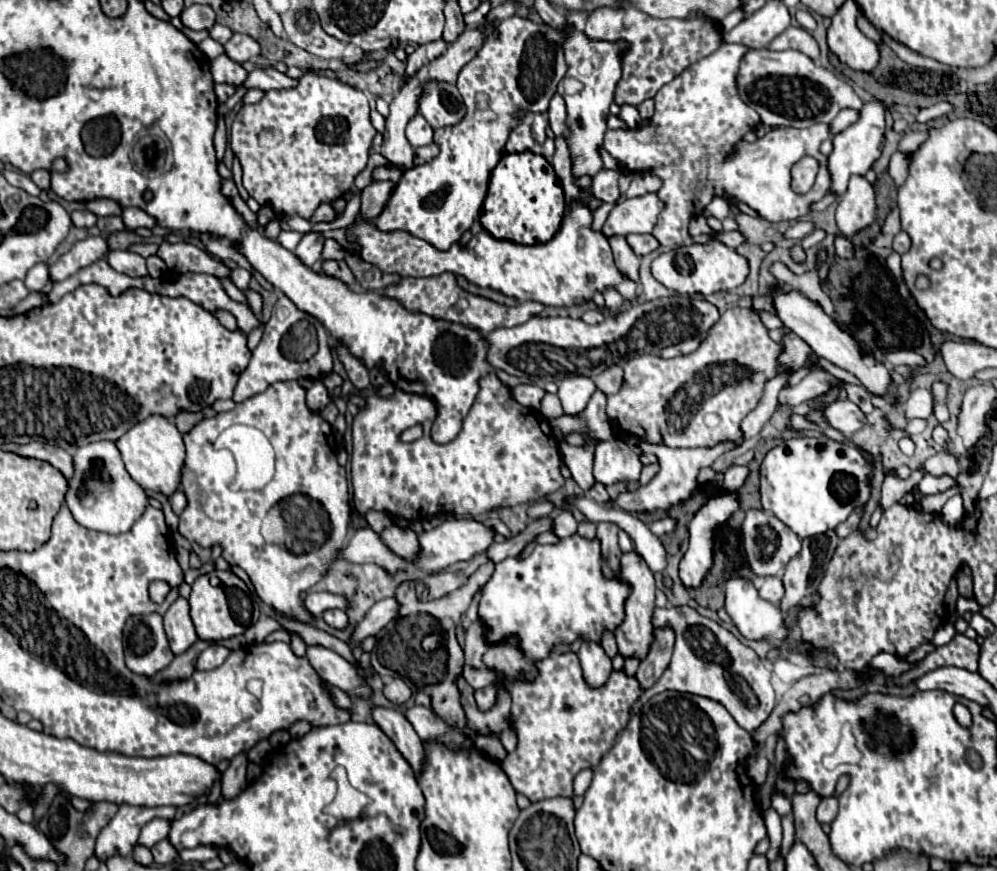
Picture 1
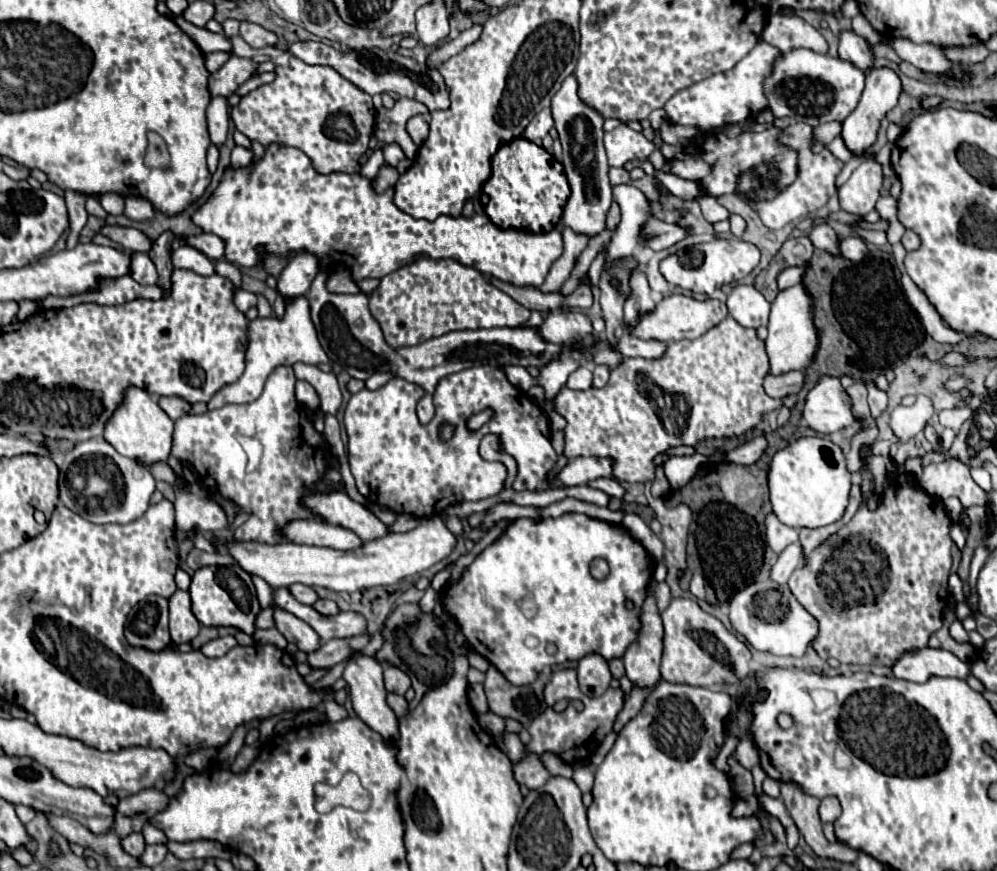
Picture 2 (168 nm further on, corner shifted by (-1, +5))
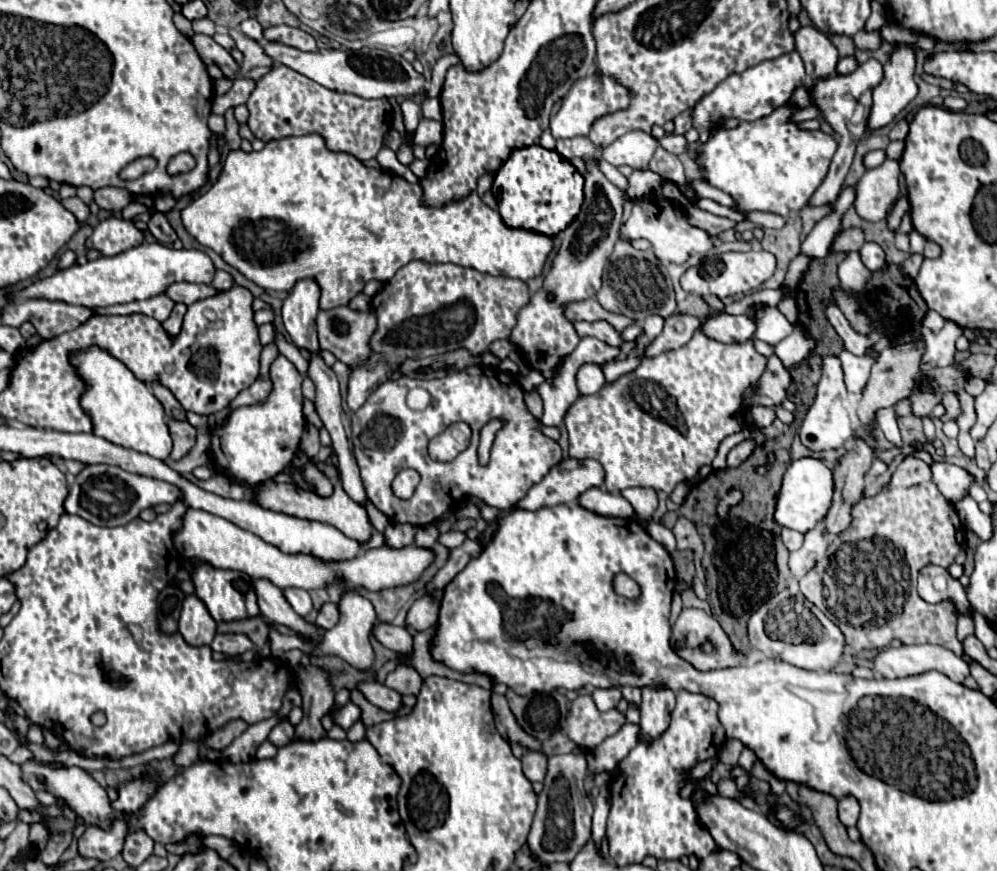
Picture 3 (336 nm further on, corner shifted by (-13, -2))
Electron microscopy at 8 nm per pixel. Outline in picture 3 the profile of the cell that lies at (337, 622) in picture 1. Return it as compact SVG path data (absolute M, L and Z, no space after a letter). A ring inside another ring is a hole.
M333 602L323 604L321 610L319 610L319 616L317 616L317 624L319 624L321 628L329 630L329 628L333 628L337 622L339 622L339 610L337 610L337 604L333 604Z

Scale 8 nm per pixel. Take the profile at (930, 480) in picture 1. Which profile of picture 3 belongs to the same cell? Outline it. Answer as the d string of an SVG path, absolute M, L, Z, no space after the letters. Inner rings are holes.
M933 462L931 476L939 492L949 502L957 502L959 498L963 498L969 492L969 486L973 484L973 478L963 468L949 462Z

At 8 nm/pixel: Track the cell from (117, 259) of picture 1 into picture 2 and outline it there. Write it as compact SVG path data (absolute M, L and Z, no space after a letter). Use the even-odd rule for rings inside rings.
M131 253L129 271L131 271L131 277L141 285L153 285L159 279L153 261L149 259L149 255L143 255L143 253Z

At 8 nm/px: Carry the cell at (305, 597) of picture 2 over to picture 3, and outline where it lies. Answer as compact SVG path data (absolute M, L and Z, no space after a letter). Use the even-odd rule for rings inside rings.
M285 588L283 590L283 596L285 600L289 602L289 606L299 614L299 616L305 616L311 612L313 604L311 604L311 596L307 590L301 590L301 588Z

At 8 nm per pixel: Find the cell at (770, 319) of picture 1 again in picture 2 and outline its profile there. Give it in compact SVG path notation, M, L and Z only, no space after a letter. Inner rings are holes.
M747 285L735 287L727 297L729 313L743 325L743 327L761 327L769 321L769 301L755 289Z

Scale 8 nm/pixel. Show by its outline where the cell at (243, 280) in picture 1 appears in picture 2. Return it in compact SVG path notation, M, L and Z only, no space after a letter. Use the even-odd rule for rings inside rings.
M217 261L217 263L215 263L215 271L217 271L219 275L227 277L229 281L233 281L235 291L241 289L241 271L239 271L233 263L229 263L229 261Z

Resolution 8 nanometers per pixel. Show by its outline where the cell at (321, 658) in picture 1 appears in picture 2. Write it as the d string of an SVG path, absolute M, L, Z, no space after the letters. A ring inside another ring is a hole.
M275 611L275 627L285 635L289 643L295 643L307 655L321 647L321 637L301 619L291 613Z

